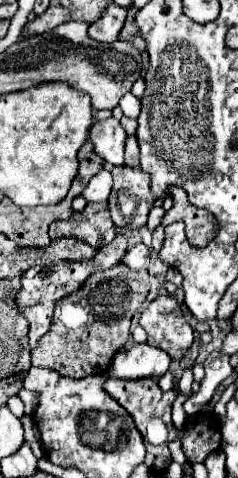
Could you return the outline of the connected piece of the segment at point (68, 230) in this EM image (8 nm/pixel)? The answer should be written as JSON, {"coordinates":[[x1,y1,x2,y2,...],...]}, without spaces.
{"coordinates":[[87,203,81,213,73,213,69,219,49,225,49,237,53,241,63,235,85,241,93,249,111,243,115,237,115,225,111,221,107,203]]}

